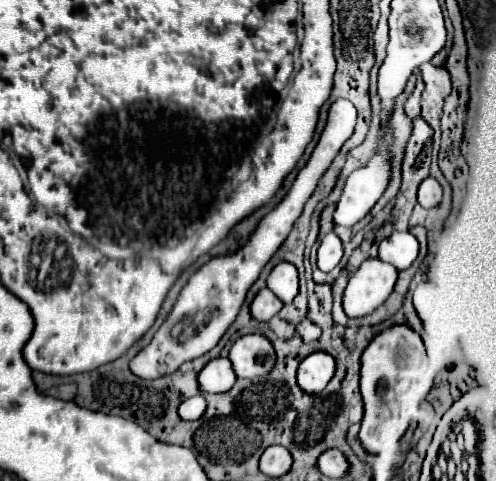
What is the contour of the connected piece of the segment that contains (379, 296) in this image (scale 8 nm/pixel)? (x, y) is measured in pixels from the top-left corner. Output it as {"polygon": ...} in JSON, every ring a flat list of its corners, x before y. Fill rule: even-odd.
{"polygon":[[379,258,365,260,357,268,357,272,349,278,349,284,345,288,343,308,347,316,359,318,373,312,389,298,395,282,397,282,395,266]]}

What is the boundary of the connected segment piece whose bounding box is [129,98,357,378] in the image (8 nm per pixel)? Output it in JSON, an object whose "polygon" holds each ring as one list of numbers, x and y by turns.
{"polygon":[[339,98,331,104,327,126,319,138,319,144,315,146,307,164,299,170,299,174,297,174,293,186,289,188,289,192,285,194,285,198,271,212,267,212,261,218,257,228,251,232,249,240,239,250,235,250,233,254,221,254,221,256,211,258,189,278,189,282,179,292,177,302,173,304,169,316,165,318,161,328,155,332,153,340,129,362,129,370,135,376,159,378,159,376,171,374,183,362,203,356,213,346,217,346,221,336,227,332,231,322,237,318,247,290,259,278,263,266,271,260,271,256,277,252,277,248,289,236,295,220,303,212,303,204,309,200,319,178,331,166,331,162,337,156,337,152,341,150,341,146,351,138,355,120,357,120,357,110,349,100]]}

